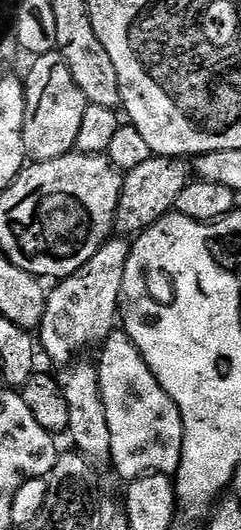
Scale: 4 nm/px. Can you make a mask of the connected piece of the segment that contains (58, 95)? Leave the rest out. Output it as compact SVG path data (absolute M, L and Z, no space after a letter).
M60 53L39 55L33 60L30 72L24 75L26 112L24 113L24 149L27 160L43 163L71 154L88 106L84 93L72 81L72 69Z

